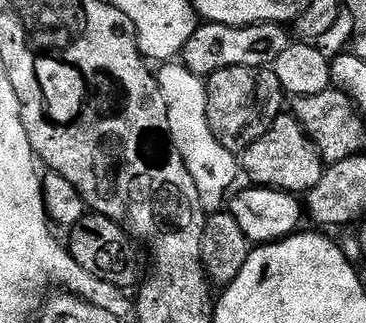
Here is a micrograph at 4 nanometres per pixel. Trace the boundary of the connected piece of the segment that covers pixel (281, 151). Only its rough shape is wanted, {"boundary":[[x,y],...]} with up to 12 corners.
{"boundary":[[282,112],[239,166],[252,185],[304,195],[323,173],[321,154]]}

